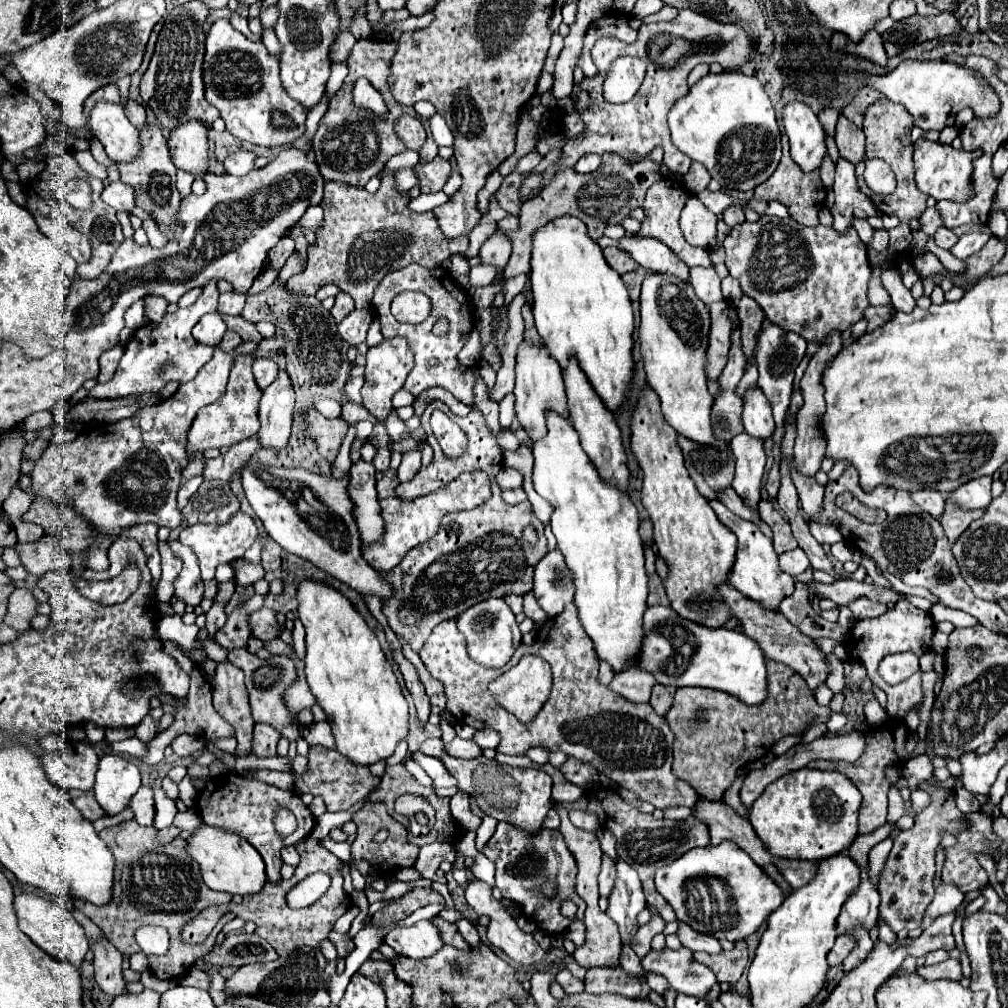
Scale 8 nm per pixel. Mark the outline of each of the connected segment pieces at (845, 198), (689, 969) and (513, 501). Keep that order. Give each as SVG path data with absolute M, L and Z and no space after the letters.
M844 157L836 163L836 181L834 181L834 193L836 193L836 207L832 211L834 215L834 229L846 231L850 227L852 209L860 208L866 211L866 215L880 216L880 211L874 209L874 203L864 195L856 183L856 171L854 163L846 161Z
M668 947L660 951L652 949L642 957L642 967L666 977L670 987L678 993L692 995L702 1001L708 1001L708 993L716 983L714 973L706 965L698 963L692 957L692 951L686 947L680 947L676 951Z
M518 487L518 489L506 489L506 491L502 491L502 499L504 499L508 505L518 505L518 503L526 501L528 497L526 497L526 493L522 491L522 487Z

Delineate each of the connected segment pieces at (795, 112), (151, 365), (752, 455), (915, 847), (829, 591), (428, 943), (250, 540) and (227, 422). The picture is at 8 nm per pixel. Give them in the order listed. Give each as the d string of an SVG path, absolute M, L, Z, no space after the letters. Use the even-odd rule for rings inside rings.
M790 101L782 109L782 121L786 135L790 139L792 159L804 171L820 167L820 161L826 153L826 143L824 143L824 129L814 111L806 103Z
M210 281L210 285L206 285L202 289L202 295L198 297L198 301L194 305L190 305L188 309L178 309L176 313L168 313L164 315L164 319L160 323L148 323L142 329L134 331L130 343L124 349L124 355L118 363L116 375L112 381L96 385L90 395L94 399L118 399L118 397L128 397L128 395L142 395L142 393L158 393L160 389L164 389L170 381L176 383L188 383L196 377L196 373L200 371L202 365L206 365L212 357L212 351L208 345L200 345L194 341L190 329L198 323L198 319L206 313L216 311L218 307L218 287L216 281ZM164 361L172 361L174 367L170 367L164 375L156 375L156 369L160 363Z
M740 433L730 441L730 449L736 457L732 487L750 507L756 507L760 501L760 483L766 465L764 441L748 433Z
M934 775L928 781L922 781L918 789L926 791L932 797L932 803L928 805L926 811L916 815L914 827L910 831L900 831L898 837L894 839L894 847L888 855L888 861L884 865L884 871L880 875L880 885L878 885L878 891L882 897L880 917L892 927L894 933L898 933L900 929L920 927L924 913L934 899L934 887L932 887L932 877L936 871L934 857L936 857L936 849L942 843L944 831L958 837L958 833L968 829L964 813L956 807L952 789L938 787L938 779Z
M806 581L804 583L808 593L814 593L816 597L826 597L832 599L836 605L846 605L848 601L856 599L856 597L870 597L876 601L884 601L884 603L896 603L900 599L900 595L892 589L876 589L870 583L862 583L862 581L834 581L834 583L820 583L820 581Z
M422 920L408 929L394 929L384 939L398 955L410 959L432 957L442 949L442 937L431 920Z
M240 511L230 519L228 525L222 525L222 527L216 527L216 525L192 525L192 527L186 527L180 533L180 543L188 545L196 553L198 563L200 563L200 571L202 571L202 579L210 581L214 577L216 567L220 563L230 563L232 559L242 557L254 545L256 535L258 535L258 529L254 525L254 519Z
M238 357L234 363L234 369L230 373L230 381L226 387L226 393L222 399L218 399L212 405L206 405L198 411L198 417L194 419L190 431L188 431L188 463L194 461L196 453L204 453L208 447L232 447L248 437L254 437L258 433L258 401L262 397L262 391L258 389L254 375L252 375L252 357Z

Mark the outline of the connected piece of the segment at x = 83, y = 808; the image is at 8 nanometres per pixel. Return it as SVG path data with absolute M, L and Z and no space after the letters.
M80 797L80 799L74 799L74 805L80 809L80 813L88 819L88 821L96 821L96 819L102 819L106 817L106 813L100 809L98 801L94 797Z

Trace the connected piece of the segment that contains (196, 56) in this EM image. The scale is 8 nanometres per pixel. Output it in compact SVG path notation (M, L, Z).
M184 3L174 9L174 19L164 19L164 27L158 35L156 49L152 53L150 65L142 75L140 97L152 107L162 127L172 129L178 125L178 119L198 119L204 125L212 125L220 113L212 103L206 101L204 95L204 47L206 47L206 31L204 23L210 9L204 3Z

